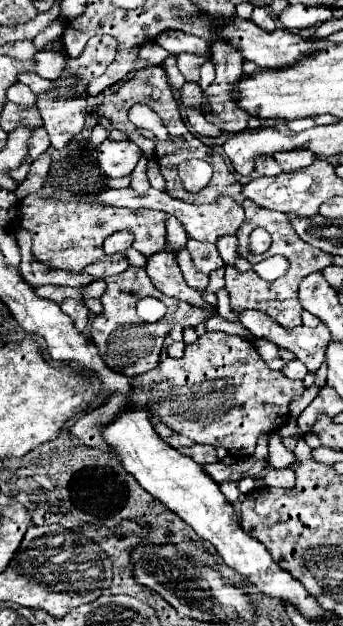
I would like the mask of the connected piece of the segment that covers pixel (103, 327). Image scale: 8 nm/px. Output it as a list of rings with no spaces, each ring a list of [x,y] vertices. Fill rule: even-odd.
[[[128,266],[128,270],[124,270],[122,274],[116,276],[106,276],[106,292],[102,296],[102,304],[104,304],[104,312],[100,316],[96,316],[92,320],[92,342],[98,346],[102,360],[116,372],[126,374],[128,378],[134,378],[138,374],[144,374],[152,368],[158,366],[158,358],[160,358],[160,350],[162,344],[168,336],[170,324],[180,324],[183,327],[194,327],[202,324],[208,318],[208,312],[202,310],[200,306],[190,306],[188,302],[182,300],[174,300],[170,296],[164,296],[160,290],[154,288],[154,284],[150,282],[146,268],[140,266]],[[146,296],[154,296],[158,300],[162,300],[166,304],[166,316],[154,324],[142,322],[136,314],[136,302],[140,298]]]

